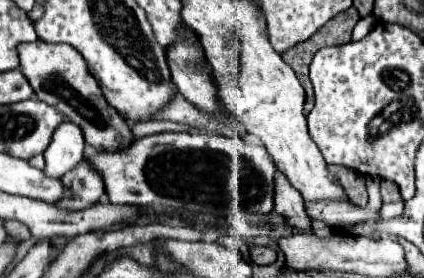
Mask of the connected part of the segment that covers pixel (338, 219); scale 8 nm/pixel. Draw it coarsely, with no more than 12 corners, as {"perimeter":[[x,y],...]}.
{"perimeter":[[365,177],[367,207],[305,201],[311,219],[337,227],[375,221],[381,177]]}

